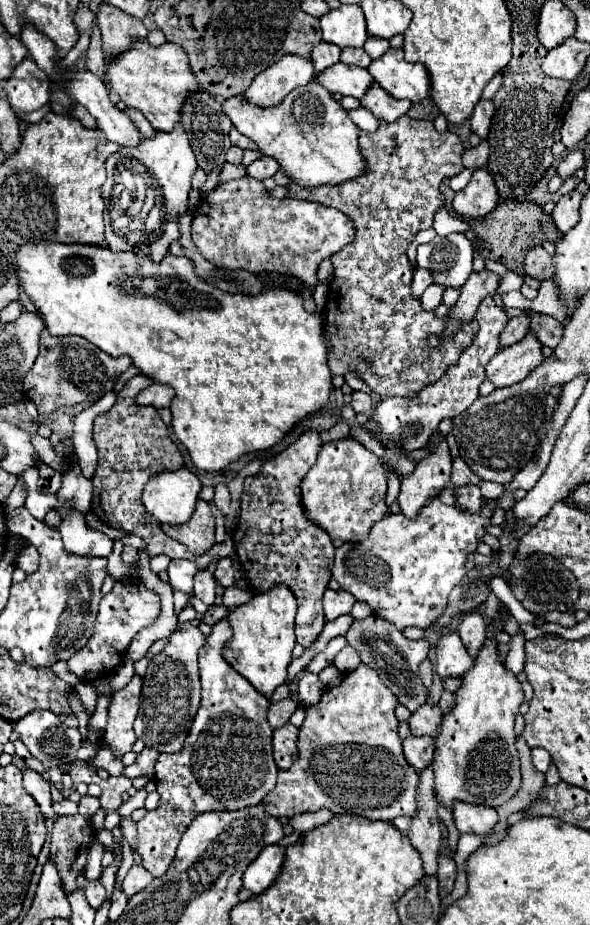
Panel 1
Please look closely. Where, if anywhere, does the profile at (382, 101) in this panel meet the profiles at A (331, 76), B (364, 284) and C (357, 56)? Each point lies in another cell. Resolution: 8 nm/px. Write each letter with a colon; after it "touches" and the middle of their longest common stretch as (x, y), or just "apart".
A: touches (367, 90)
B: touches (392, 121)
C: apart

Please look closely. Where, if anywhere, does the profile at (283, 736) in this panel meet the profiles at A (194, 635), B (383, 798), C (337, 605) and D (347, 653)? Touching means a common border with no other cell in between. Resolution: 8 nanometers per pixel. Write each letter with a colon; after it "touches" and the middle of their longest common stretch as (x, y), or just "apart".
A: apart
B: touches (296, 751)
C: apart
D: apart

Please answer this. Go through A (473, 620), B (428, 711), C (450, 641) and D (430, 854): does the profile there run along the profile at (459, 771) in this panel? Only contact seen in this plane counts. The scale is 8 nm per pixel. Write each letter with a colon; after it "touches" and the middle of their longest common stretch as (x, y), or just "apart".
A: touches (481, 642)
B: touches (438, 725)
C: touches (468, 669)
D: touches (434, 781)

